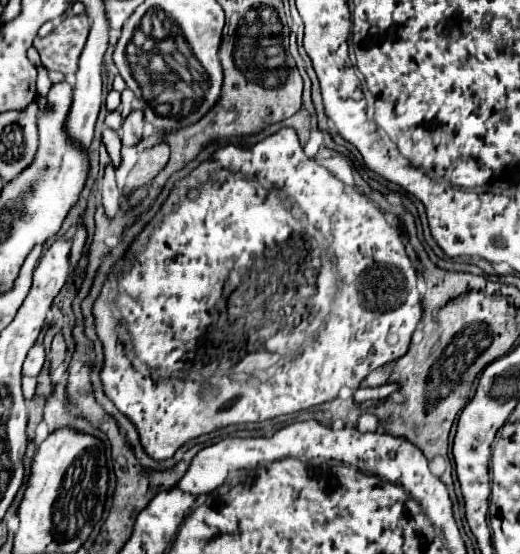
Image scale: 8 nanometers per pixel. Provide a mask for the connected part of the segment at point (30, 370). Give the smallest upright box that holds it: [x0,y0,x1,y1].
[22,344,44,378]

